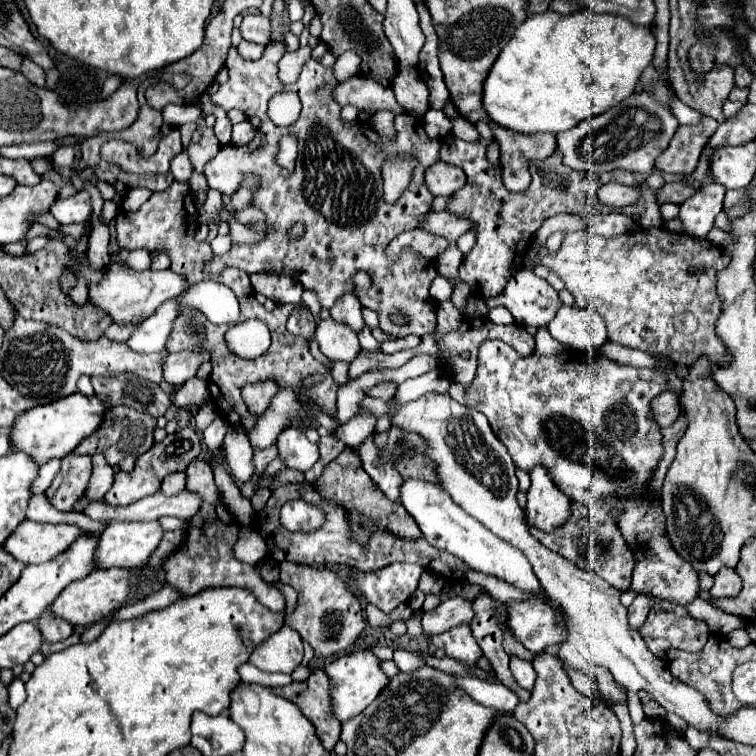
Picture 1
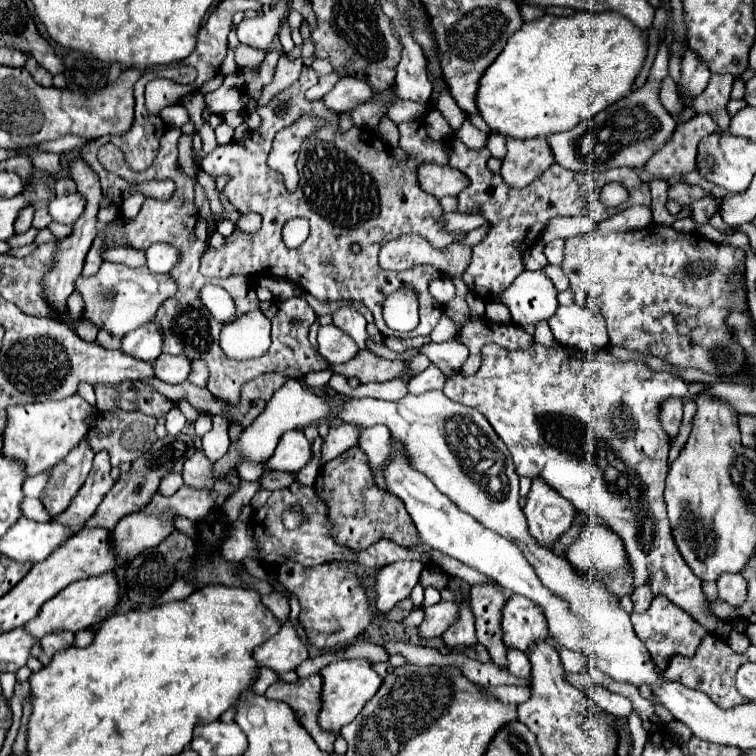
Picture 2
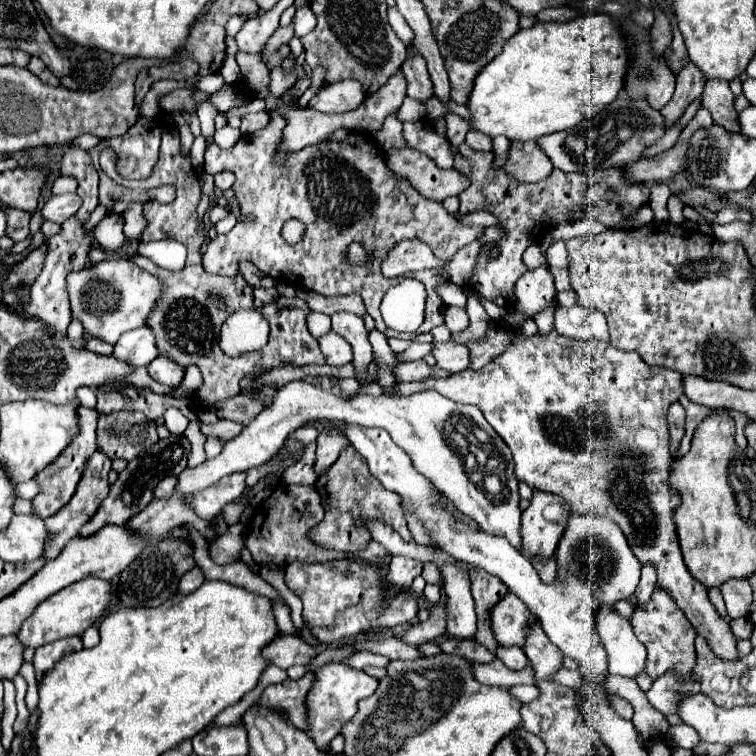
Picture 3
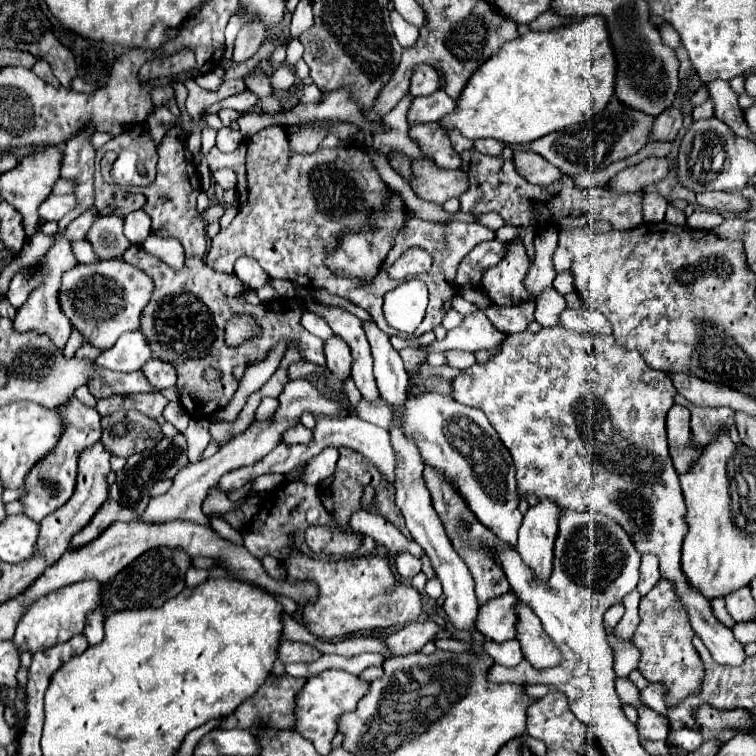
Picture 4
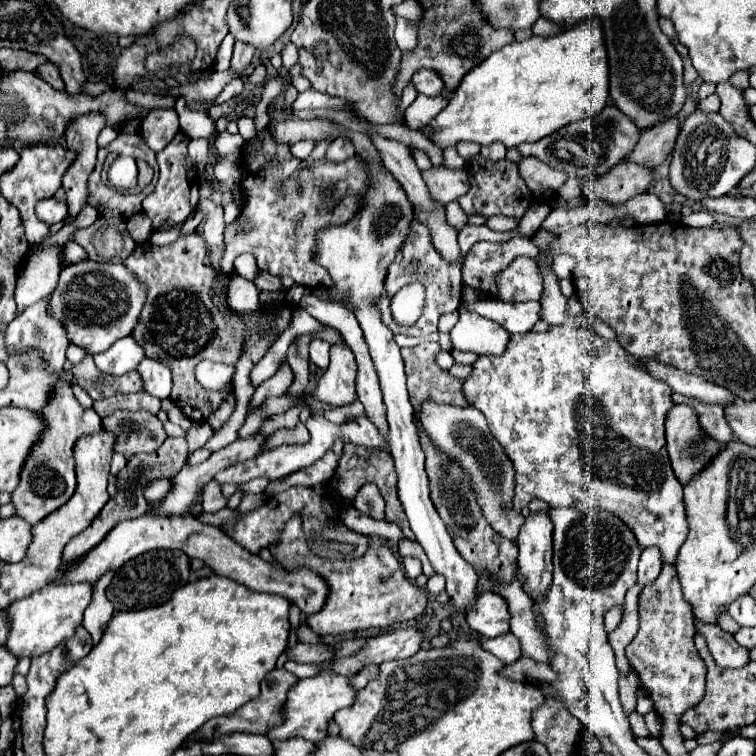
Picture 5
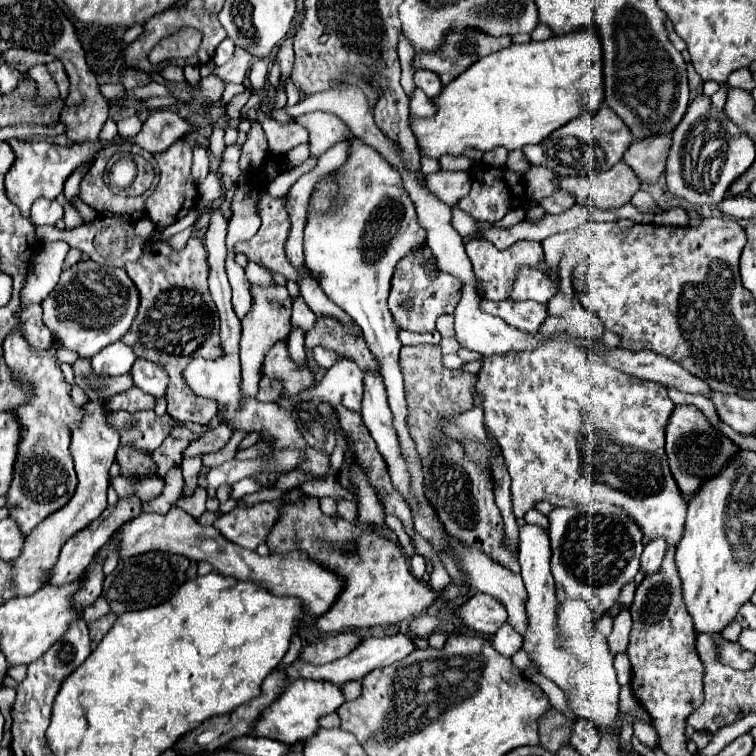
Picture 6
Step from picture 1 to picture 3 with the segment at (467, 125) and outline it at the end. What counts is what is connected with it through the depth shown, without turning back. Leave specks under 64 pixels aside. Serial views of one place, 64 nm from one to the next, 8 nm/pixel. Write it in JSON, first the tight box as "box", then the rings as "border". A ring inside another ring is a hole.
{"box":[466,130,492,152],"border":[[[468,130],[466,134],[466,144],[474,150],[484,150],[484,152],[490,152],[492,150],[492,138],[478,132],[478,130]]]}

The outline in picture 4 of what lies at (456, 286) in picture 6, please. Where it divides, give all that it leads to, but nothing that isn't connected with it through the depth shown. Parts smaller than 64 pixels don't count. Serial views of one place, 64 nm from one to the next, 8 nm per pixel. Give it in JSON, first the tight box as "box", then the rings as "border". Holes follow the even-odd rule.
{"box":[204,124,494,338],"border":[[[274,124],[274,126],[260,130],[252,138],[246,138],[230,154],[224,154],[214,146],[206,154],[206,164],[208,164],[210,172],[220,170],[220,168],[232,168],[238,176],[236,190],[238,190],[238,198],[240,198],[240,208],[238,208],[238,216],[234,218],[234,222],[226,230],[220,230],[218,236],[212,238],[210,250],[206,252],[206,260],[204,260],[210,268],[214,268],[216,272],[232,274],[234,262],[240,256],[250,256],[270,274],[270,278],[284,278],[294,284],[300,284],[306,288],[316,288],[316,290],[324,288],[330,294],[348,298],[350,302],[368,310],[382,332],[386,332],[388,336],[394,334],[394,328],[390,328],[382,316],[382,296],[388,290],[396,288],[398,282],[394,282],[386,276],[384,266],[380,266],[380,272],[370,282],[360,282],[358,278],[354,280],[350,276],[336,276],[336,272],[332,272],[324,264],[324,260],[328,256],[332,256],[332,252],[336,252],[336,248],[344,236],[364,232],[364,228],[366,230],[372,228],[372,226],[368,226],[372,212],[380,210],[380,206],[386,200],[390,200],[390,196],[394,192],[384,184],[384,180],[380,178],[380,174],[374,168],[372,156],[366,150],[362,150],[358,146],[348,146],[348,148],[336,146],[336,148],[318,148],[312,154],[298,154],[298,152],[288,150],[284,124]],[[406,210],[406,222],[400,230],[400,234],[396,234],[394,238],[394,246],[392,250],[388,252],[386,256],[386,264],[392,264],[400,252],[404,252],[406,248],[412,248],[412,246],[420,246],[424,250],[428,250],[434,258],[434,266],[422,274],[422,280],[426,282],[428,286],[428,292],[430,292],[430,304],[426,308],[426,318],[422,320],[422,324],[416,328],[416,332],[412,334],[412,338],[424,334],[424,332],[430,332],[432,328],[436,328],[438,324],[442,324],[442,318],[444,314],[450,310],[450,296],[458,292],[456,288],[456,282],[454,282],[454,276],[456,276],[456,266],[460,264],[460,260],[464,258],[464,254],[468,254],[478,242],[484,242],[484,240],[492,240],[494,238],[494,232],[482,224],[466,224],[466,222],[430,222],[430,220],[422,220],[418,216],[414,216],[414,212]]]}

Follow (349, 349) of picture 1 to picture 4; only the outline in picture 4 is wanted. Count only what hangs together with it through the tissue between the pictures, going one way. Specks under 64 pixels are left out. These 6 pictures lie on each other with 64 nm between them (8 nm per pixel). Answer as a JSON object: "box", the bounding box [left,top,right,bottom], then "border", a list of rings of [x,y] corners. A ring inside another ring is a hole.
{"box":[324,336,352,394],"border":[[[330,336],[328,340],[324,340],[324,354],[326,354],[326,366],[330,370],[328,386],[334,390],[334,394],[340,394],[342,392],[340,382],[350,376],[350,366],[352,366],[350,348],[338,336]]]}

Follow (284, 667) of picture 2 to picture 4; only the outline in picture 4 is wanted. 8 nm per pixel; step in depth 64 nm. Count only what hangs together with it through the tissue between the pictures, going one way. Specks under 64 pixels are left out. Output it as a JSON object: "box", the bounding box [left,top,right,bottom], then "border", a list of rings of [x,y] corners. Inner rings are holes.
{"box":[278,640,322,664],"border":[[[282,640],[278,648],[278,660],[282,664],[290,662],[314,662],[322,656],[314,646],[304,644],[304,642],[292,642],[292,640]]]}

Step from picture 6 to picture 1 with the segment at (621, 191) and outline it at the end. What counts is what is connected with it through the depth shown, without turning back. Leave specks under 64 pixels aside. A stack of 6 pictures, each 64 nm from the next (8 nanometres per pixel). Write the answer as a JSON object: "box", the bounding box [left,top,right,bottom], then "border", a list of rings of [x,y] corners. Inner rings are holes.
{"box":[656,118,718,174],"border":[[[704,118],[698,126],[680,126],[668,146],[656,162],[656,170],[670,174],[688,174],[696,168],[702,148],[708,138],[716,132],[718,122],[714,118]]]}

